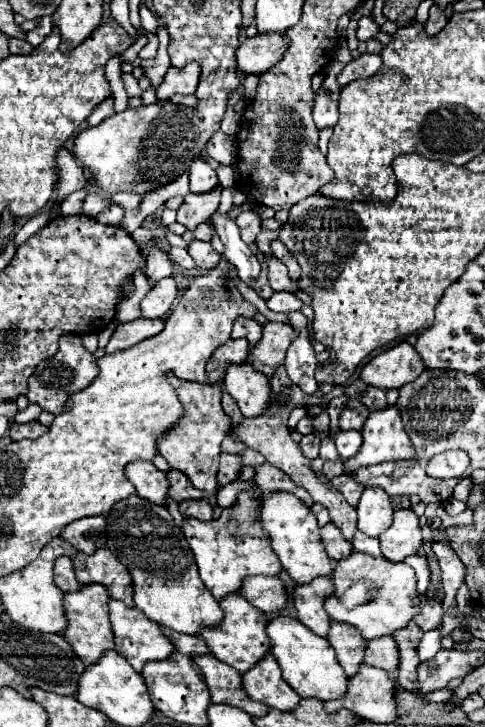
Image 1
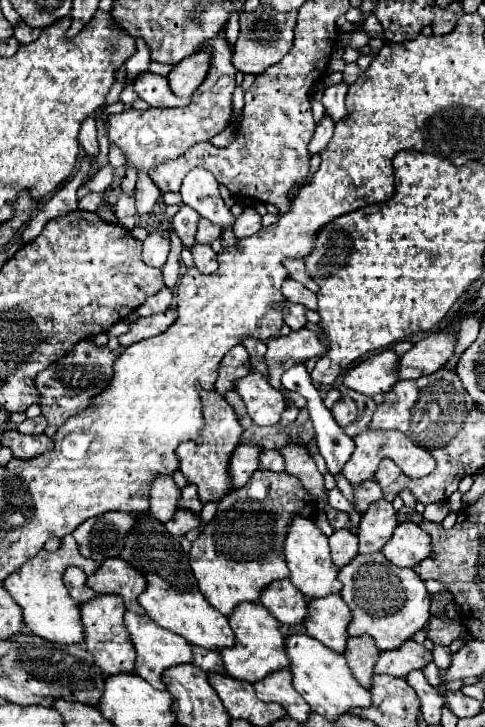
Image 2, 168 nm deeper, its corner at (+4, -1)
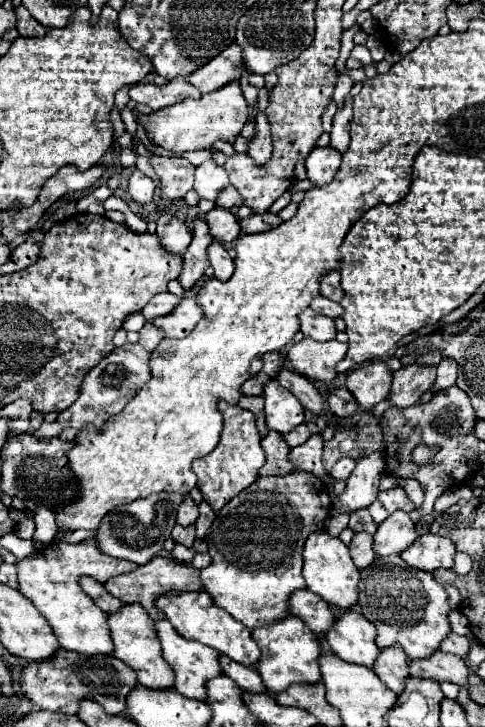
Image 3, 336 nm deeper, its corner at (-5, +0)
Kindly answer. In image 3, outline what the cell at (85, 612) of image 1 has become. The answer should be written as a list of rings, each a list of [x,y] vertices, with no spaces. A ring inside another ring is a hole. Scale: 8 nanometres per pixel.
[[[123,605],[119,613],[109,615],[111,639],[115,643],[113,657],[121,659],[129,667],[133,667],[139,675],[139,683],[149,689],[171,689],[173,687],[173,667],[161,655],[161,643],[157,641],[155,621],[141,609],[141,605]]]

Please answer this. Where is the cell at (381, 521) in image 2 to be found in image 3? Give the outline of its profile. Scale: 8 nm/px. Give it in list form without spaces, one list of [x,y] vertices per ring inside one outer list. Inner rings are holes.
[[[395,511],[389,519],[385,519],[377,527],[373,549],[379,557],[387,557],[405,551],[415,539],[417,539],[417,531],[409,515],[405,511]]]

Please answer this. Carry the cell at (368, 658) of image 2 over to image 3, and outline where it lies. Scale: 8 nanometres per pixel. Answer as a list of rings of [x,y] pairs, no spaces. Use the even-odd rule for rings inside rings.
[[[401,645],[383,649],[373,671],[377,677],[397,695],[405,689],[405,679],[409,677],[409,657],[403,653]]]

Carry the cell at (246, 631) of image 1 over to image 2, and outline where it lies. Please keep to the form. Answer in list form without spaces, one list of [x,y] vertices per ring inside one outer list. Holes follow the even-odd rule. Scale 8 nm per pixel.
[[[242,602],[240,606],[236,606],[232,610],[232,614],[228,616],[230,620],[230,628],[234,632],[234,646],[218,650],[226,674],[238,678],[238,680],[246,680],[246,682],[258,682],[260,678],[264,678],[266,674],[274,672],[274,670],[282,670],[288,666],[288,658],[284,652],[284,636],[278,630],[280,622],[260,604],[256,602]]]

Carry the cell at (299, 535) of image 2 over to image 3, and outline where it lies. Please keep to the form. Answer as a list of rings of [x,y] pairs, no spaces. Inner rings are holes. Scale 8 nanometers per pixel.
[[[313,533],[305,543],[303,559],[303,577],[307,581],[309,591],[321,595],[329,605],[339,609],[351,609],[357,605],[357,585],[361,573],[353,563],[347,545],[341,539],[331,537],[327,533]]]

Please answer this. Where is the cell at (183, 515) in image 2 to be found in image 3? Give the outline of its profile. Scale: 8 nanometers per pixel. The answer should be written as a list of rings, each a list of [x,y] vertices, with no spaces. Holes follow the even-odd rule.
[[[175,525],[175,529],[173,529],[173,533],[171,533],[171,537],[173,537],[173,541],[175,543],[181,543],[181,545],[185,545],[185,547],[193,547],[193,543],[195,543],[195,525],[189,525],[189,527],[181,527],[181,525]]]

